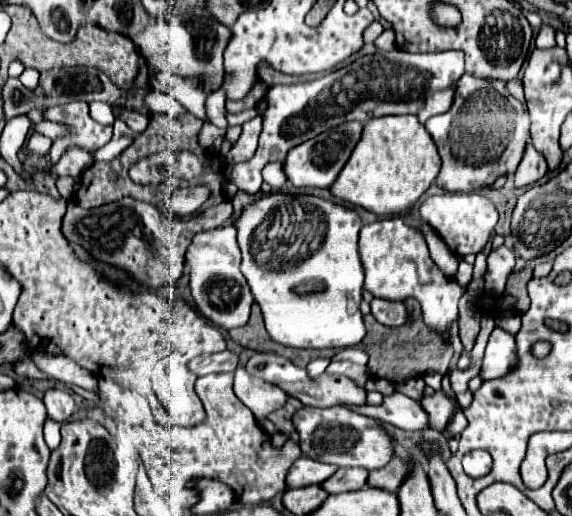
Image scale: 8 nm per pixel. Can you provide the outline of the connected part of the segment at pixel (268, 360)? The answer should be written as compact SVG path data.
M272 352L252 354L250 360L246 362L246 370L248 370L250 376L256 376L256 378L262 378L262 380L266 380L270 384L280 386L284 392L288 392L288 396L294 396L294 398L302 400L302 404L306 404L306 406L328 408L328 406L336 406L336 404L364 404L366 402L366 390L354 386L354 382L350 382L350 378L330 376L330 374L310 378L304 368L294 366L288 358L272 354Z

